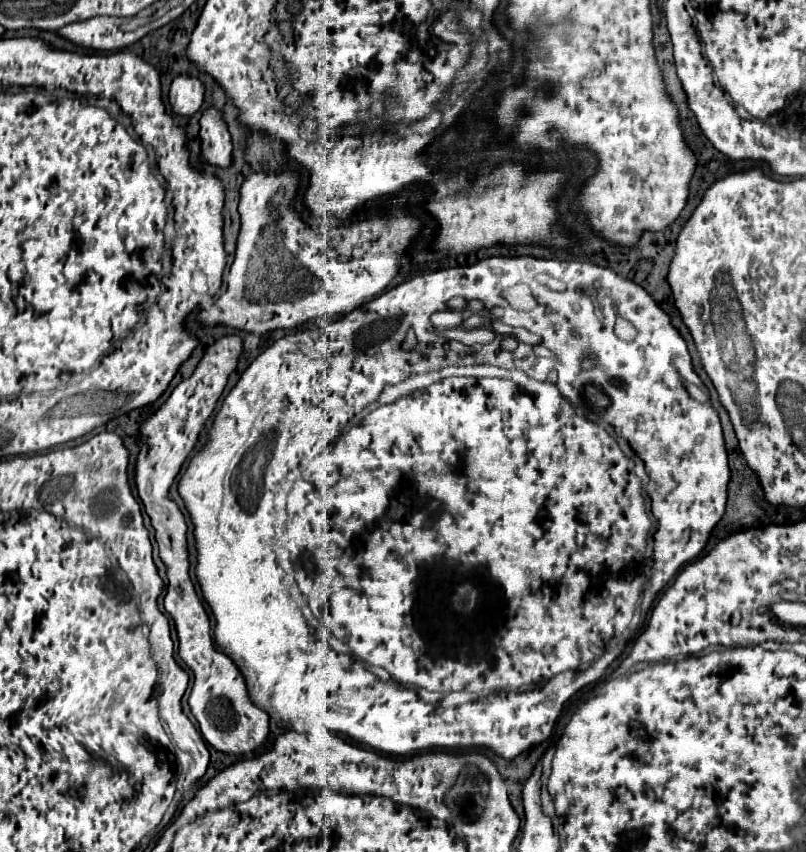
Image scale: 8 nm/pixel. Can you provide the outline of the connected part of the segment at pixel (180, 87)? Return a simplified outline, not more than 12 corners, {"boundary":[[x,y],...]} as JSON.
{"boundary":[[181,73],[169,89],[177,115],[193,115],[203,103],[199,77]]}

